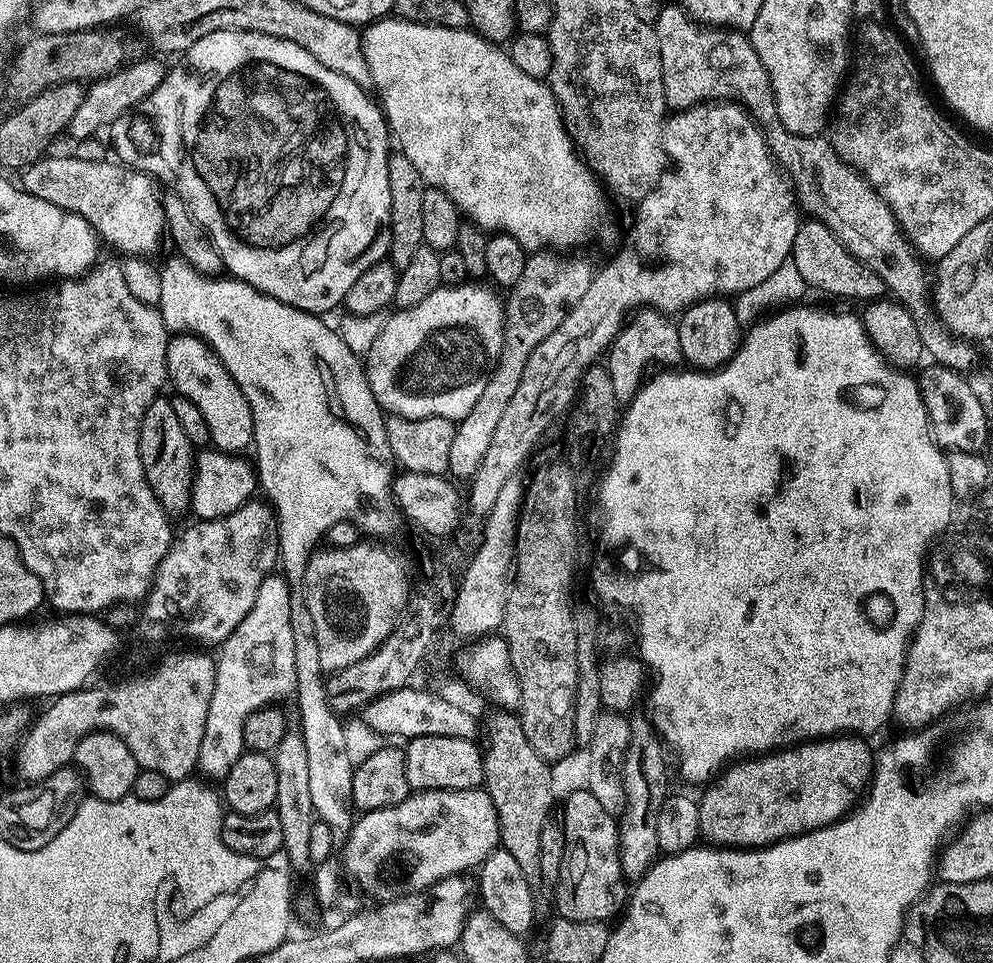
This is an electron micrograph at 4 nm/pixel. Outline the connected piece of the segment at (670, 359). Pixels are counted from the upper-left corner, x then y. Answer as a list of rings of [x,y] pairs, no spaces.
[[[644,306],[625,323],[614,338],[611,348],[606,353],[606,367],[610,374],[610,382],[614,382],[617,400],[627,402],[635,396],[649,371],[647,368],[651,360],[657,360],[660,366],[676,366],[679,365],[676,363],[681,363],[678,330],[676,324],[668,320],[671,319],[665,313]]]

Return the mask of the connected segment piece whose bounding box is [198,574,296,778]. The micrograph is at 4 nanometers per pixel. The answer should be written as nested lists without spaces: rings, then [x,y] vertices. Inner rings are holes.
[[[273,574],[265,578],[262,586],[258,586],[258,598],[254,598],[254,606],[250,606],[250,614],[238,622],[238,626],[219,645],[220,656],[215,657],[216,677],[214,678],[214,694],[210,694],[210,710],[206,710],[206,730],[202,734],[202,750],[200,751],[199,771],[205,777],[222,778],[238,762],[245,751],[244,727],[246,718],[260,708],[266,708],[280,702],[283,696],[293,695],[296,680],[294,668],[294,633],[291,629],[291,590],[283,575]]]

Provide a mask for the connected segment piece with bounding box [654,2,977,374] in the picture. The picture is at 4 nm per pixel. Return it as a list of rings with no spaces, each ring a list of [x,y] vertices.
[[[676,2],[665,3],[654,27],[660,51],[665,105],[679,110],[705,102],[735,102],[761,129],[774,128],[770,132],[770,147],[790,175],[801,209],[811,219],[821,220],[840,239],[842,246],[874,270],[874,274],[882,278],[885,289],[907,306],[910,318],[914,318],[914,326],[918,326],[925,353],[933,356],[939,367],[961,374],[971,373],[976,368],[977,345],[962,336],[953,335],[940,319],[930,287],[929,269],[928,272],[924,269],[925,261],[901,232],[900,223],[894,218],[890,206],[886,206],[868,181],[836,153],[831,139],[823,135],[789,134],[780,127],[772,83],[751,39],[740,30],[705,26],[693,20]]]

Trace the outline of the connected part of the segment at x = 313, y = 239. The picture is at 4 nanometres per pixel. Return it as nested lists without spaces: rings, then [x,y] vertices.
[[[218,30],[214,34],[206,34],[206,38],[198,38],[194,46],[190,46],[179,57],[173,68],[169,67],[164,74],[164,81],[156,87],[140,104],[139,114],[129,114],[112,123],[112,148],[119,159],[129,169],[147,172],[153,178],[164,178],[173,184],[175,195],[181,196],[192,216],[208,232],[214,242],[218,254],[222,258],[224,268],[235,279],[245,280],[262,294],[270,298],[278,298],[278,302],[286,302],[286,306],[294,306],[303,312],[325,314],[331,308],[340,308],[346,294],[350,294],[350,286],[362,278],[375,264],[385,263],[392,245],[392,219],[390,218],[390,133],[388,121],[385,120],[381,105],[367,96],[365,89],[342,74],[334,74],[334,70],[326,70],[314,54],[302,50],[302,46],[294,46],[294,42],[279,40],[273,36],[263,36],[257,32],[235,32],[234,30]]]

